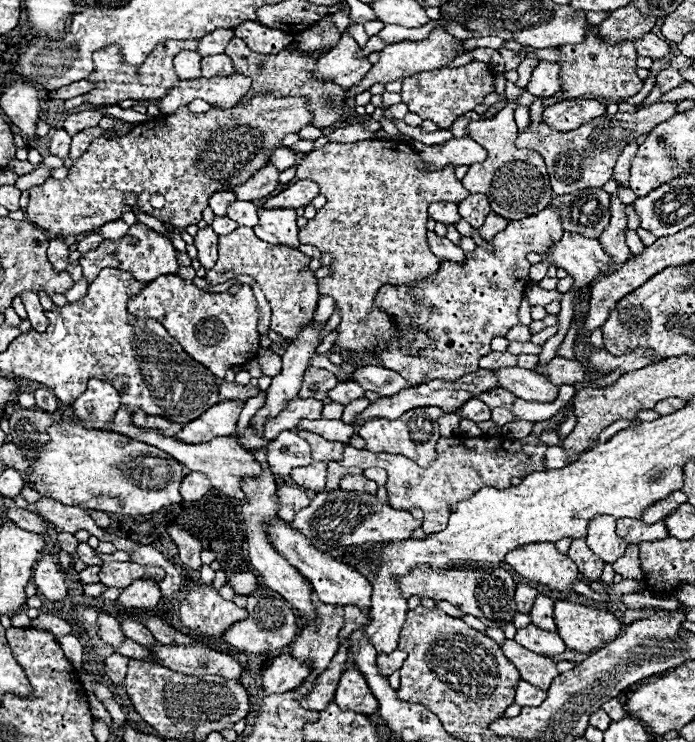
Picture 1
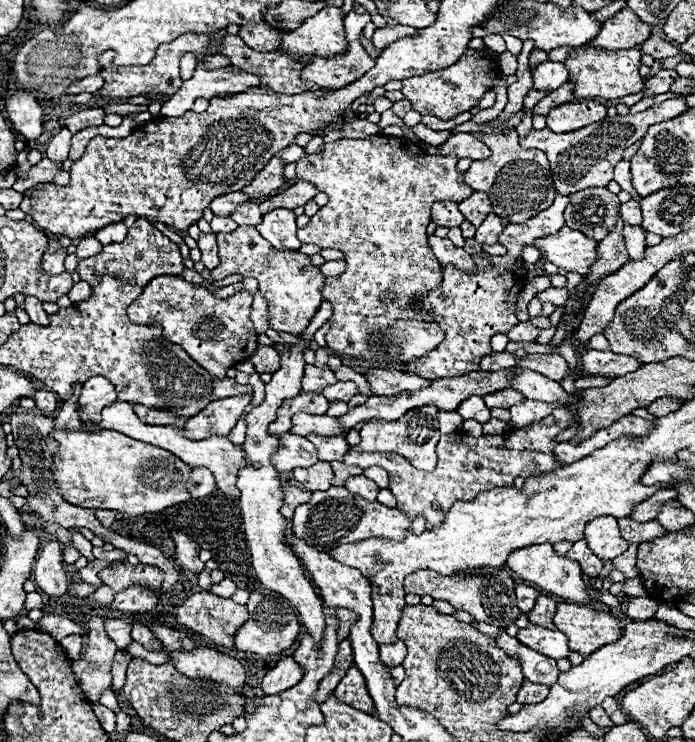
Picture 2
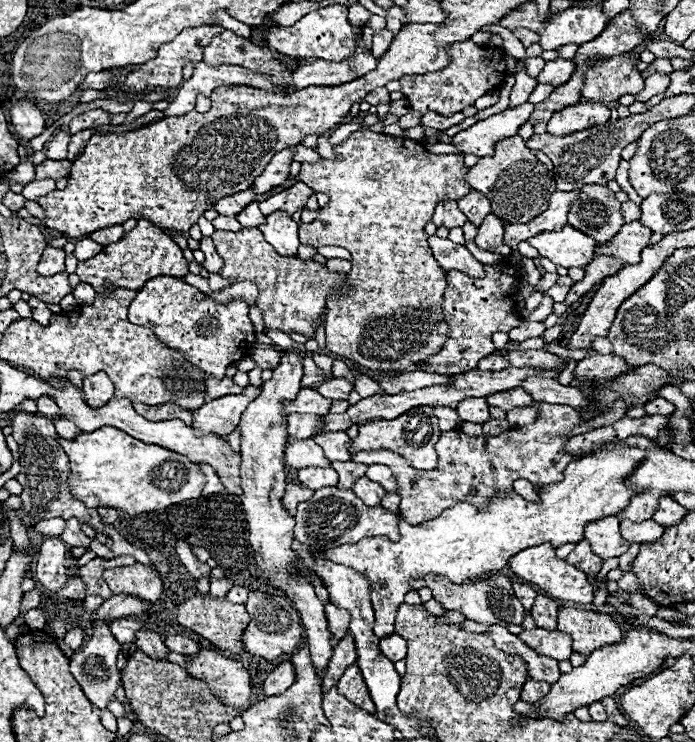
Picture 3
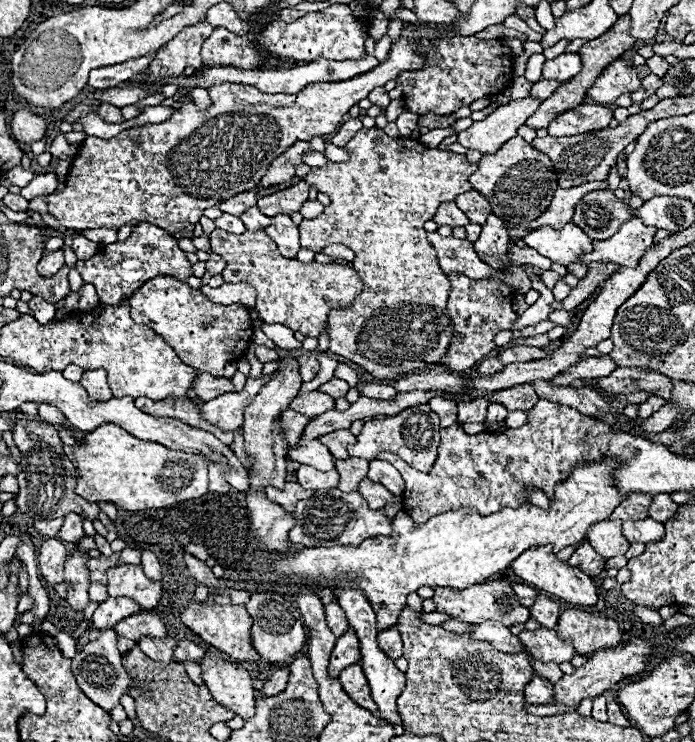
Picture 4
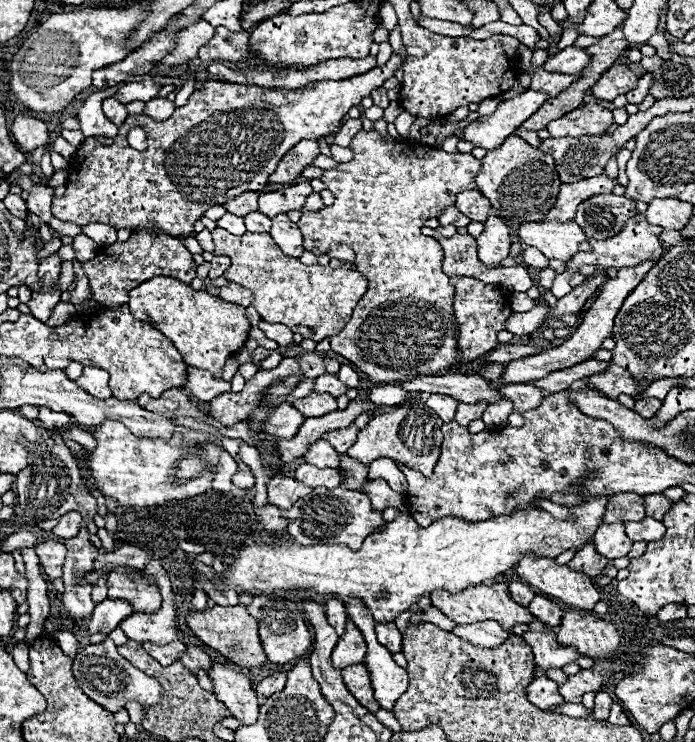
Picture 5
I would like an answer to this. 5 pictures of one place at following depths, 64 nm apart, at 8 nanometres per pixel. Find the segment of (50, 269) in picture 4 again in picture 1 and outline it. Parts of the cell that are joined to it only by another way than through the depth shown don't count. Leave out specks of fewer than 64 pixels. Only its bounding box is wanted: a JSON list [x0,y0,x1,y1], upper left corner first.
[47,238,68,271]

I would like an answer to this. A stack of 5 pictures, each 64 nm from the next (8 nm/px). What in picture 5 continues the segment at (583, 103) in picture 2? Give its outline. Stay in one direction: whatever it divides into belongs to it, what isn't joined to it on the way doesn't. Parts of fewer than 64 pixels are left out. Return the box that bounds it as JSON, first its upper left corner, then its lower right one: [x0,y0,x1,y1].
[548,104,614,138]

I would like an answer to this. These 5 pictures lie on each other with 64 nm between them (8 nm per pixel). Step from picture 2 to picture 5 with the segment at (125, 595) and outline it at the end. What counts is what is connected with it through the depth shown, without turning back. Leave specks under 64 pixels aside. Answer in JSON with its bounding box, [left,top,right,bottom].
[88,600,132,634]

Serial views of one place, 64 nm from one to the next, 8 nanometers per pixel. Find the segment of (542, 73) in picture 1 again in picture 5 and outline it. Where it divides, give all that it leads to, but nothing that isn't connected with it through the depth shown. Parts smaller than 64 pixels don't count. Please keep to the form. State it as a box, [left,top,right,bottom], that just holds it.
[544,46,590,74]

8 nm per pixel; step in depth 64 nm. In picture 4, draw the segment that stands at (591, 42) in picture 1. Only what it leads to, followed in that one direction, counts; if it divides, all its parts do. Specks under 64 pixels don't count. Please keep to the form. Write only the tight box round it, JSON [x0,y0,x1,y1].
[588,60,640,104]

